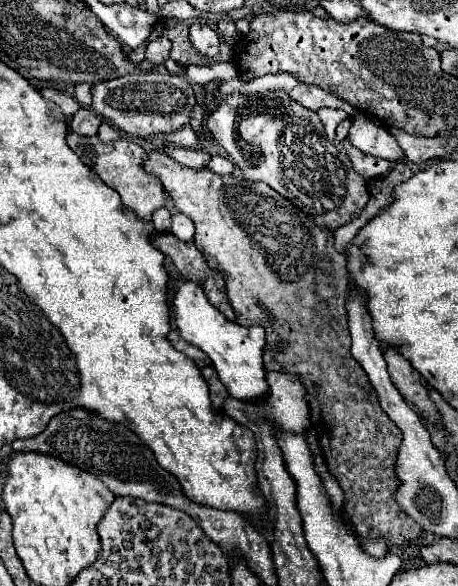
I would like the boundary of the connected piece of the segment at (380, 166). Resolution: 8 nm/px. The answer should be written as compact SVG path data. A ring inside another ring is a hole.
M345 146L345 150L349 152L349 158L351 158L355 170L359 174L365 174L365 180L373 180L375 176L383 176L391 168L391 162L381 160L381 158L373 158L373 156L367 156L361 150L355 150L353 146Z

